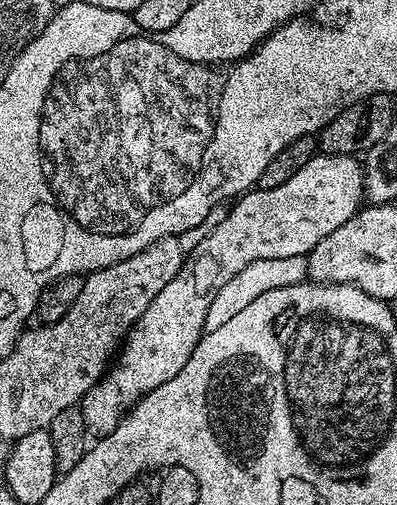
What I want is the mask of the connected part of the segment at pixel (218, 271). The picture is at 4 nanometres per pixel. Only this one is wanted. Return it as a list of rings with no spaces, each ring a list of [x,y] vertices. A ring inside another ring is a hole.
[[[317,153],[312,159],[306,161],[284,185],[265,191],[259,189],[245,191],[229,206],[226,221],[210,232],[200,245],[187,252],[179,273],[162,288],[162,293],[158,293],[154,301],[150,301],[146,313],[138,317],[138,321],[126,336],[122,354],[119,356],[120,364],[117,367],[109,366],[106,373],[101,375],[98,382],[85,393],[79,409],[85,417],[87,430],[92,433],[97,431],[95,434],[100,437],[108,435],[143,395],[158,389],[158,385],[166,385],[170,377],[176,376],[182,370],[182,365],[190,361],[190,353],[194,353],[198,341],[204,335],[204,322],[212,304],[212,298],[216,296],[218,288],[226,285],[226,281],[242,273],[242,269],[246,269],[254,261],[292,259],[295,255],[307,257],[314,249],[314,245],[322,241],[322,237],[330,237],[334,229],[346,225],[350,217],[358,214],[365,199],[366,188],[361,160],[350,155],[323,153]]]

